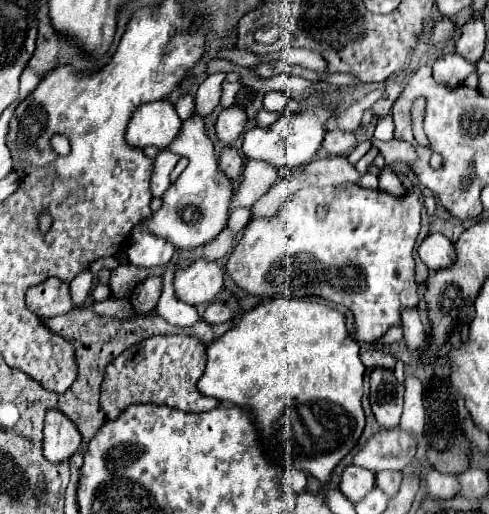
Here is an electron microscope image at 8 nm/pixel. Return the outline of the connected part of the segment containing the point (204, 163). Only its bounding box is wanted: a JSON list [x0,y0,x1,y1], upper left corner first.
[142,114,232,250]

